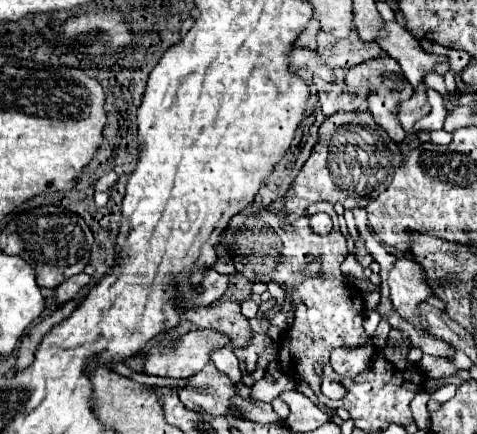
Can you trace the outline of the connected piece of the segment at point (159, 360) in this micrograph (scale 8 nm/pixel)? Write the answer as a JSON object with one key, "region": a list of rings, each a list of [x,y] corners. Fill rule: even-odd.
{"region":[[[193,330],[173,346],[157,346],[157,350],[153,350],[145,362],[145,372],[151,376],[189,380],[211,360],[211,352],[227,344],[227,334],[217,330]]]}

